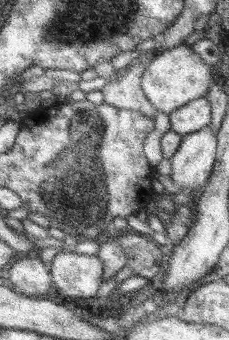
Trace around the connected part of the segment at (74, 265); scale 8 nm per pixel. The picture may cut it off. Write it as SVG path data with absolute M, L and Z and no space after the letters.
M59 251L52 262L54 283L61 294L69 299L91 299L99 295L104 282L105 262L99 255L81 255L76 251Z

